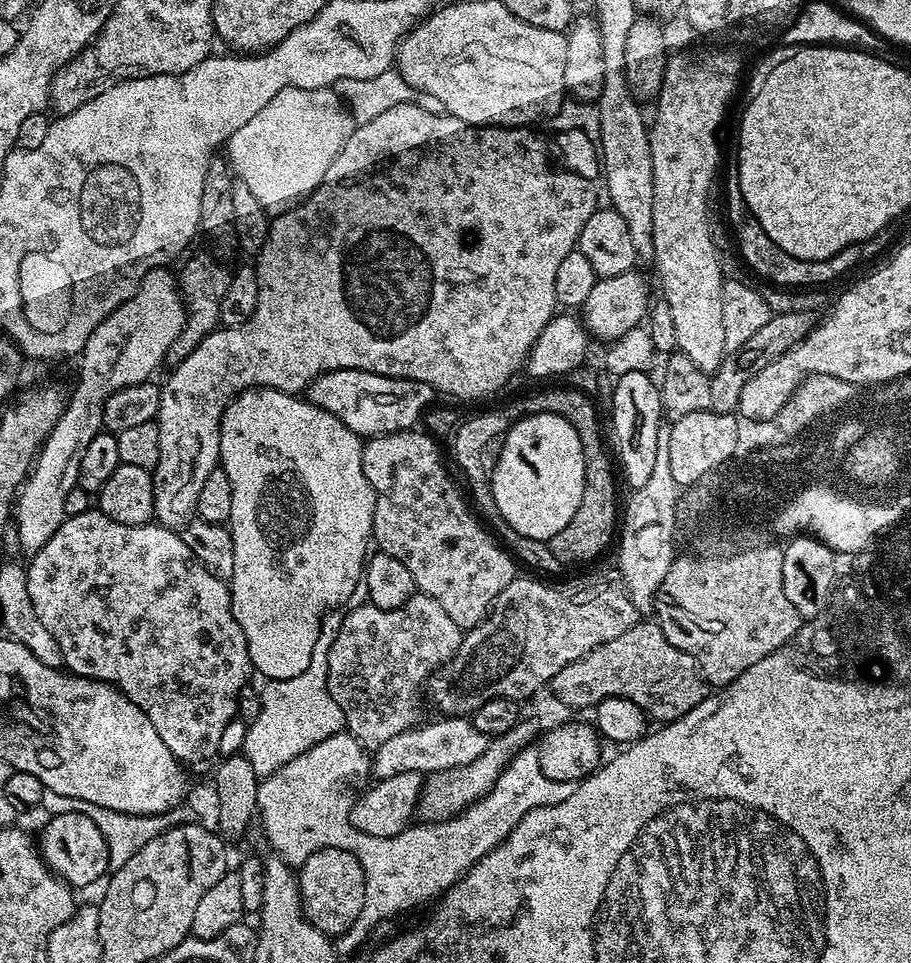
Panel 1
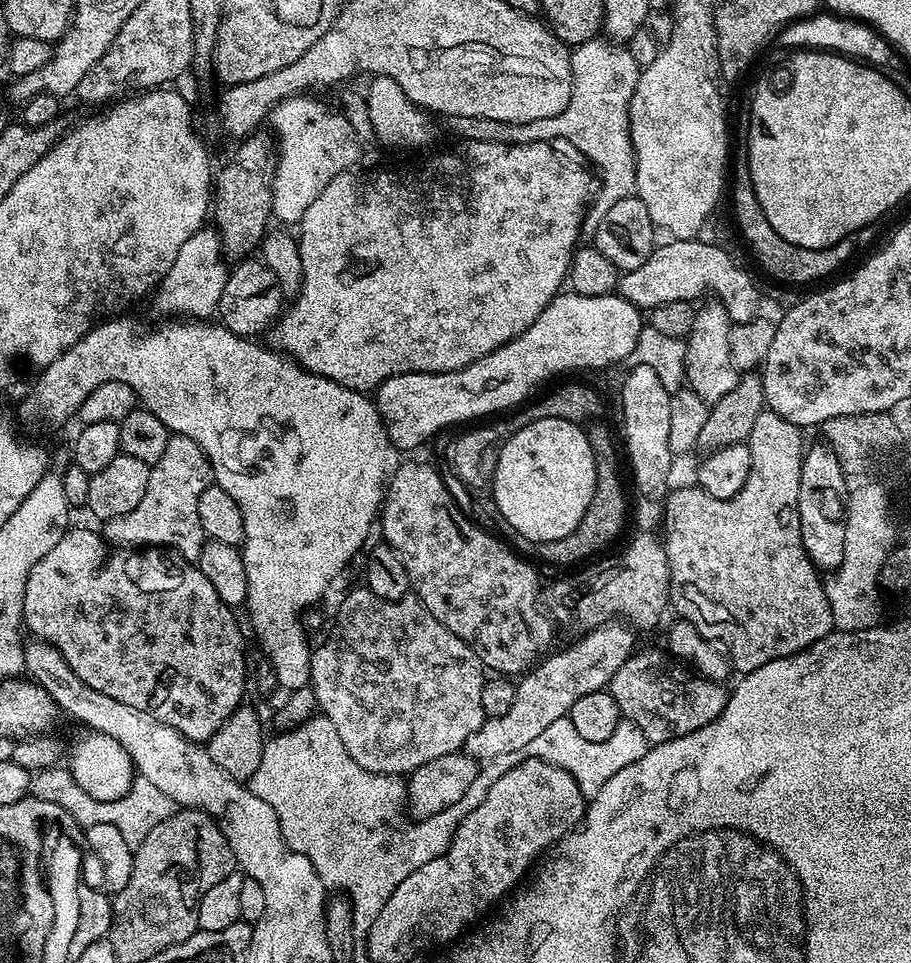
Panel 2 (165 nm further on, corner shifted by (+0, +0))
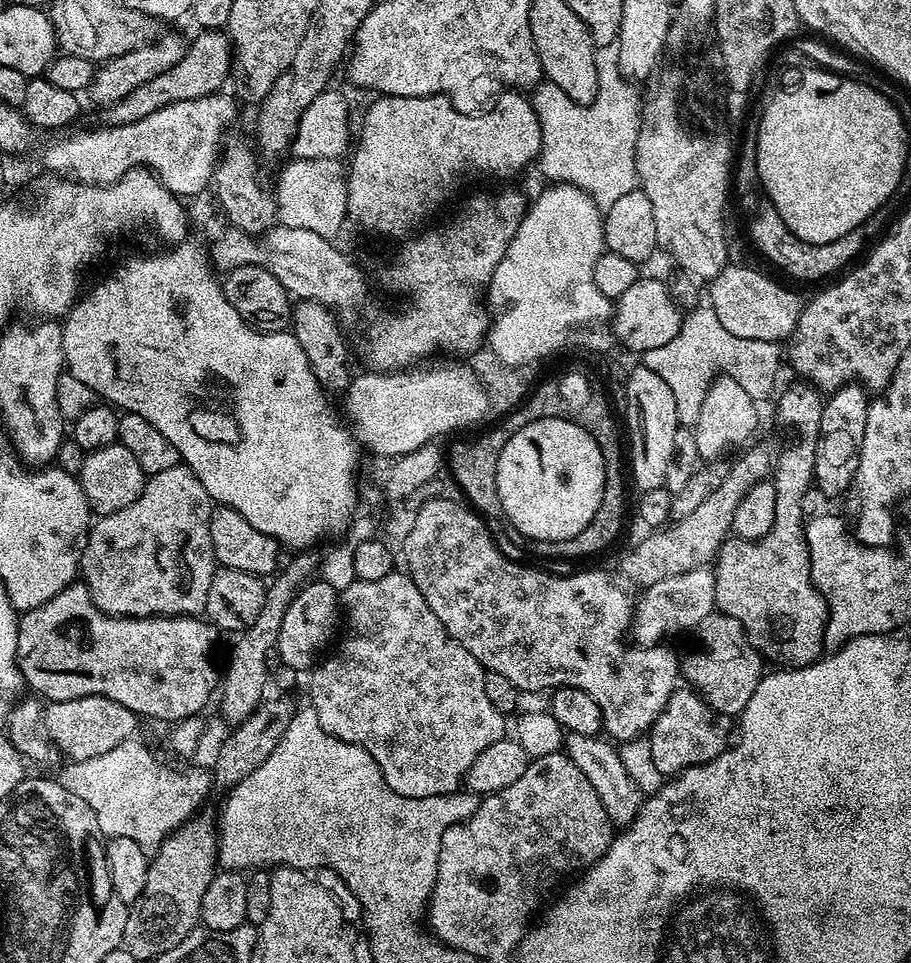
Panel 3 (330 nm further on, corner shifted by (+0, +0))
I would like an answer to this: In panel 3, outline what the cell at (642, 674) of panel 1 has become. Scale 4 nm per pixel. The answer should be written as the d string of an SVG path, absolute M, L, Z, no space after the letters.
M688 686L677 687L647 733L647 759L648 756L652 759L653 766L664 778L677 776L687 768L710 762L729 747L728 723L729 717L714 711L697 691Z

